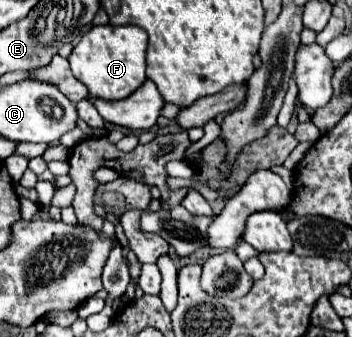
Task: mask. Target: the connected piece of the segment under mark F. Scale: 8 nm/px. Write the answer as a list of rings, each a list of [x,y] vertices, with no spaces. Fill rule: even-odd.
[[[93,26],[69,56],[73,74],[87,86],[89,94],[103,100],[121,100],[135,92],[145,80],[147,32],[137,26]]]

